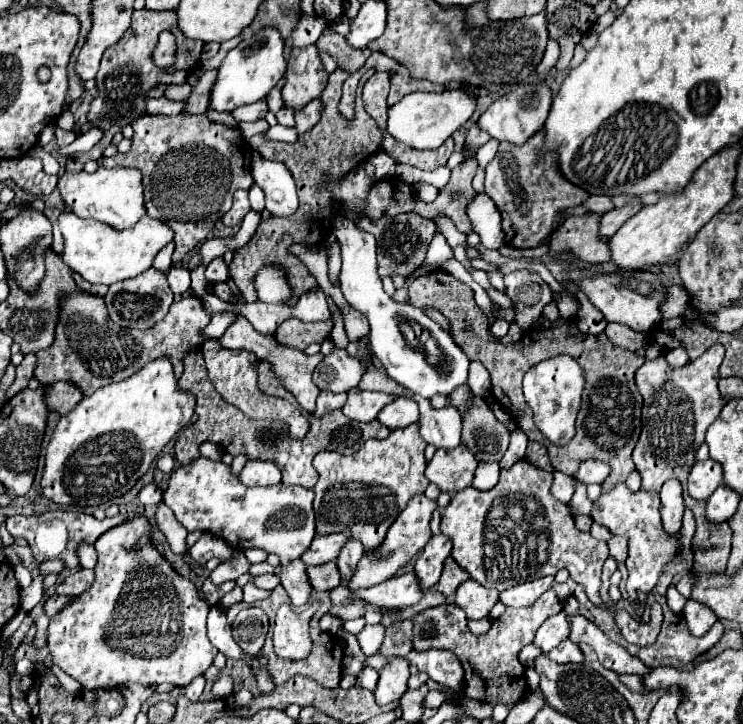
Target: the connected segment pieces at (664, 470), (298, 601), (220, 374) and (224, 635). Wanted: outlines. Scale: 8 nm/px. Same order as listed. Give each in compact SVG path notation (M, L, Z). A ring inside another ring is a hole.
M713 345L699 359L683 367L669 367L663 357L647 361L635 375L639 393L643 395L643 431L633 451L633 463L641 475L643 491L661 491L667 479L687 483L695 463L697 447L705 441L707 427L717 419L723 401L717 389L719 365L723 361L723 345Z
M295 559L287 567L279 567L279 579L295 607L309 601L313 587L309 587L309 577L305 575L305 563L301 563L301 559Z
M217 341L203 343L201 351L205 357L209 379L213 381L213 385L217 387L217 391L221 393L221 397L227 403L235 405L237 409L241 409L245 415L249 415L253 419L281 419L289 425L289 431L301 431L301 427L307 419L301 415L299 407L295 409L289 401L285 401L281 397L267 395L259 389L259 383L257 383L259 359L257 359L257 355L253 355L251 351L241 351L241 349L225 349ZM295 411L297 411L297 415L295 415Z
M211 607L209 619L207 619L207 635L211 643L229 659L249 659L239 647L237 641L231 635L231 625L225 619L225 611L221 607Z

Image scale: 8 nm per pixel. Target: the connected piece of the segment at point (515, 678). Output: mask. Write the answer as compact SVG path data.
M553 589L545 591L533 605L527 609L511 609L493 621L491 629L485 635L473 635L469 631L467 617L457 605L445 605L437 609L427 609L415 615L415 629L413 629L413 647L415 649L451 649L465 667L465 693L471 699L485 701L489 705L507 703L515 705L523 697L523 665L519 663L519 649L533 641L535 631L549 619L549 615L557 615L563 605Z

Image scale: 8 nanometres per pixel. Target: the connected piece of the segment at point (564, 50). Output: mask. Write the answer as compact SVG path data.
M565 35L557 40L560 46L560 57L556 64L556 69L565 70L573 57L576 44L573 42L570 35Z

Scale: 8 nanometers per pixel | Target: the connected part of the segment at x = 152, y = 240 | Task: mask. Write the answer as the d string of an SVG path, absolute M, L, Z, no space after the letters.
M73 213L59 215L59 229L65 239L65 249L61 259L83 279L89 283L113 285L117 281L135 277L153 265L155 255L173 241L173 229L159 219L143 215L131 229L113 231L113 227L105 227L105 223L97 223L93 219L81 219Z

